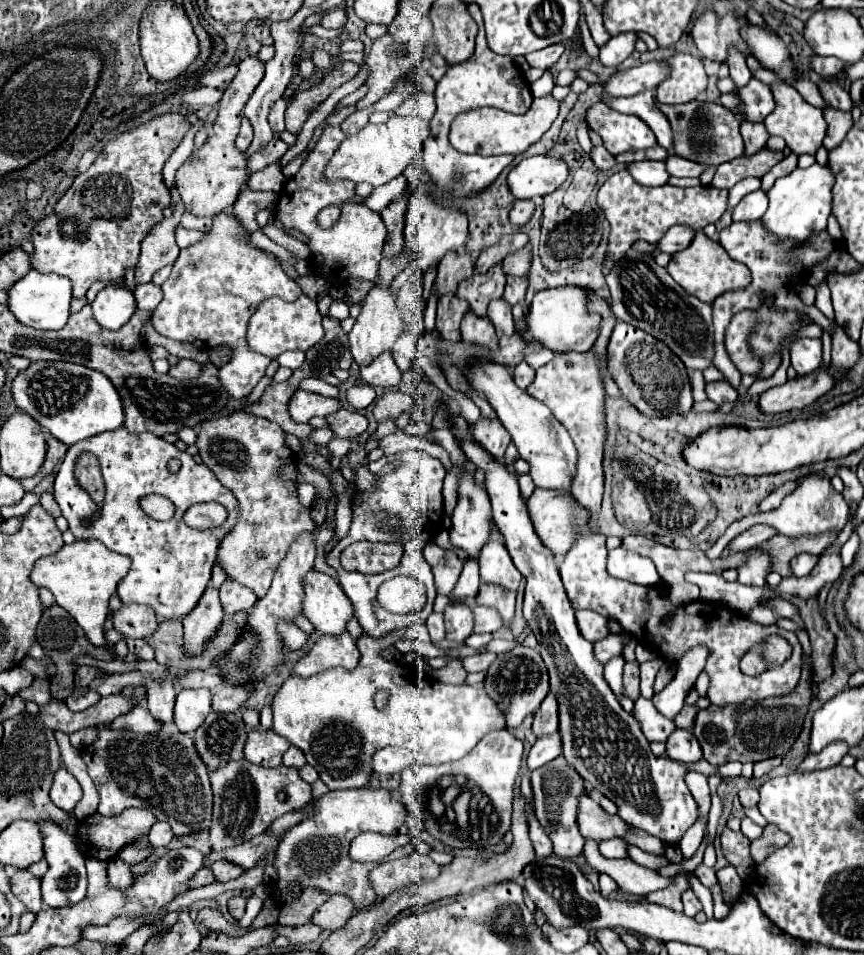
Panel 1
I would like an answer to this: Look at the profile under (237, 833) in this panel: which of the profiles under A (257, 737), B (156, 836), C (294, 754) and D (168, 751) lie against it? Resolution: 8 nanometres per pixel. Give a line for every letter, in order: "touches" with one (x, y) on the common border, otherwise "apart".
A: touches (253, 763)
B: apart
C: touches (290, 766)
D: touches (212, 801)

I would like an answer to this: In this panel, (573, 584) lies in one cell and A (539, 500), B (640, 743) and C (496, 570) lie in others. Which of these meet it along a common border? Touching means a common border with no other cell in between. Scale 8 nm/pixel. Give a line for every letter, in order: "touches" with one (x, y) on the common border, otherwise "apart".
A: touches (574, 541)
B: touches (564, 588)
C: apart

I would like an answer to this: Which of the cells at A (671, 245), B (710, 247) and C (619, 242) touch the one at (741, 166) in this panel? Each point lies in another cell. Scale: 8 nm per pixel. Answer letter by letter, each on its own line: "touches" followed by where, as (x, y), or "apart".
A: apart
B: apart
C: touches (718, 187)

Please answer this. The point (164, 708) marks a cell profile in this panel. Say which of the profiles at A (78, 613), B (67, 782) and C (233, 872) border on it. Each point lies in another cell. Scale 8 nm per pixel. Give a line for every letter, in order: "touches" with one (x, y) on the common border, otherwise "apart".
A: apart
B: apart
C: apart

